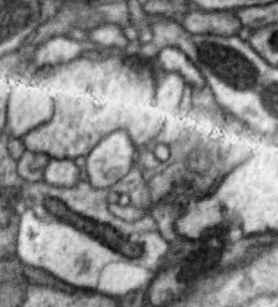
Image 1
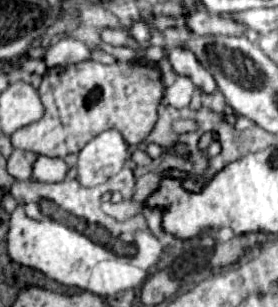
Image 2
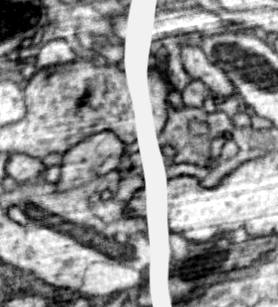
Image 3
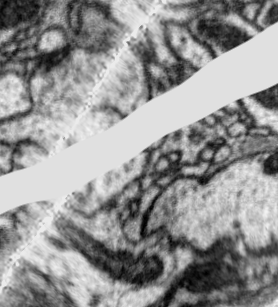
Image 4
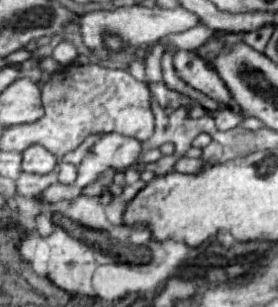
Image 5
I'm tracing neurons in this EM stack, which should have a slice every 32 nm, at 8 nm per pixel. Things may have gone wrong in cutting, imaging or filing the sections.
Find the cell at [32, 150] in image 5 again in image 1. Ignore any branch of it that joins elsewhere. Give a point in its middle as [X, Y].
[61, 173]

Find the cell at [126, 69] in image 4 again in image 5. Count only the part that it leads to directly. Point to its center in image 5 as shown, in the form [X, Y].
[82, 100]

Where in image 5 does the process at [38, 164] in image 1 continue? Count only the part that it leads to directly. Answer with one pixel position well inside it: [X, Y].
[9, 165]

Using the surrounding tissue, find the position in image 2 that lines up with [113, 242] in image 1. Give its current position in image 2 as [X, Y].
[104, 240]

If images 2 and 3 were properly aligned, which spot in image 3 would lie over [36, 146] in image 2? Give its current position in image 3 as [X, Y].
[15, 146]

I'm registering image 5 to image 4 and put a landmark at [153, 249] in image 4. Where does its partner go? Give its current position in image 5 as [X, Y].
[138, 236]

